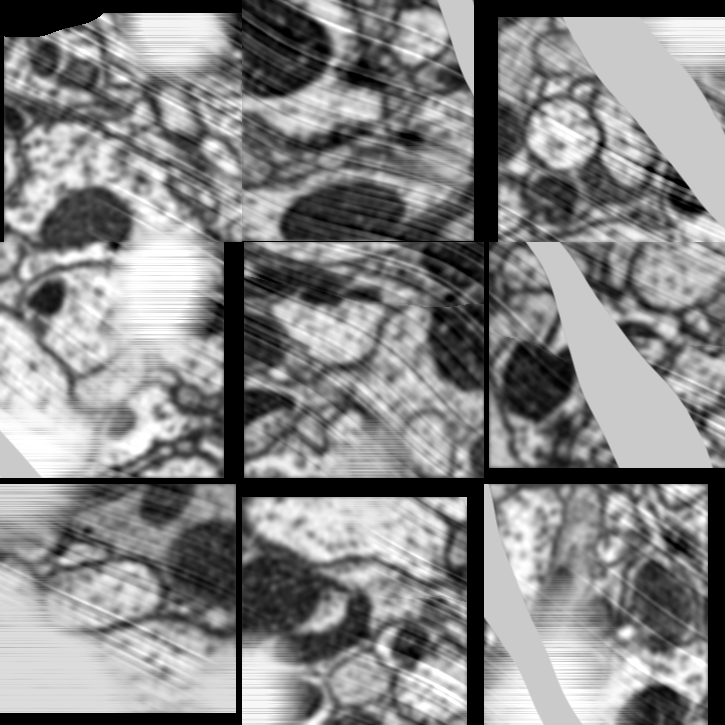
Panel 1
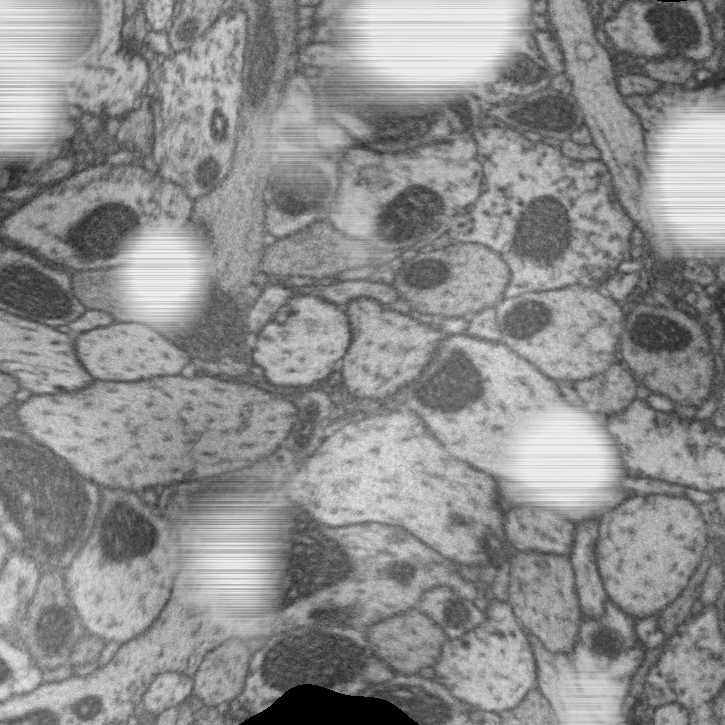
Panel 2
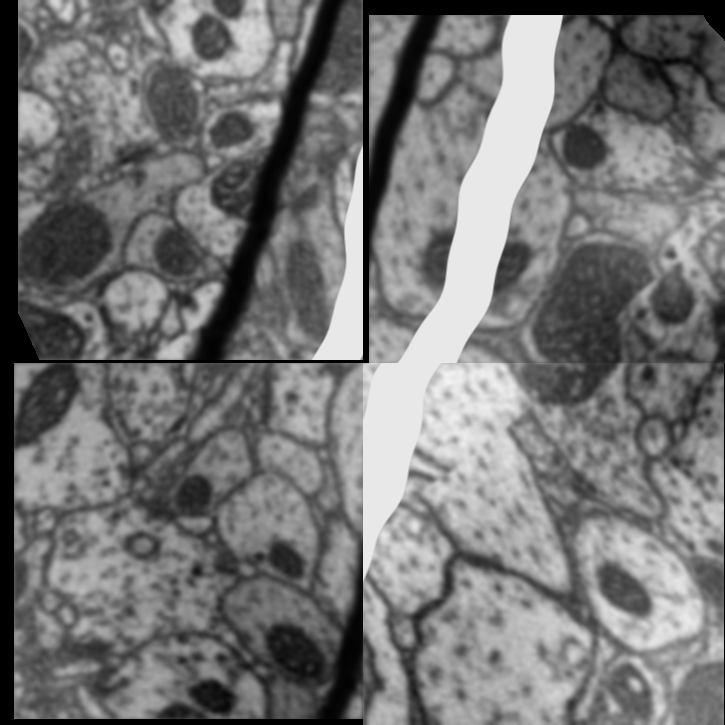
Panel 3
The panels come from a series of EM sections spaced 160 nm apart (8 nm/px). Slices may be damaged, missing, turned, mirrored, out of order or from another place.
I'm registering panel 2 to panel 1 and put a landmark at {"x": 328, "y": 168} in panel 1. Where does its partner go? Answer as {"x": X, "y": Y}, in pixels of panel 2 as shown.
{"x": 98, "y": 163}

